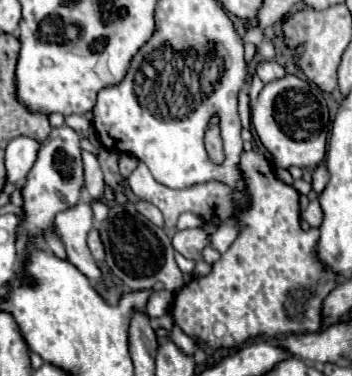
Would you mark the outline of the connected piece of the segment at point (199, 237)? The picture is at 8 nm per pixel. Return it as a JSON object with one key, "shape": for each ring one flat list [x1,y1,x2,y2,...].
{"shape":[[205,224,205,228,179,230,173,236,173,248,191,260,201,260,201,250,209,244,209,236,215,232,215,226]]}

